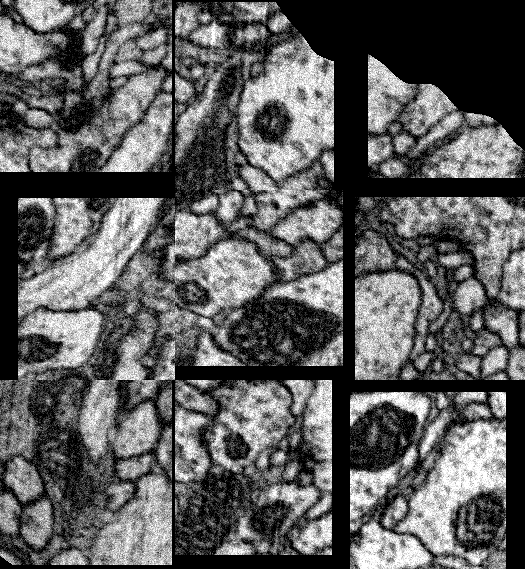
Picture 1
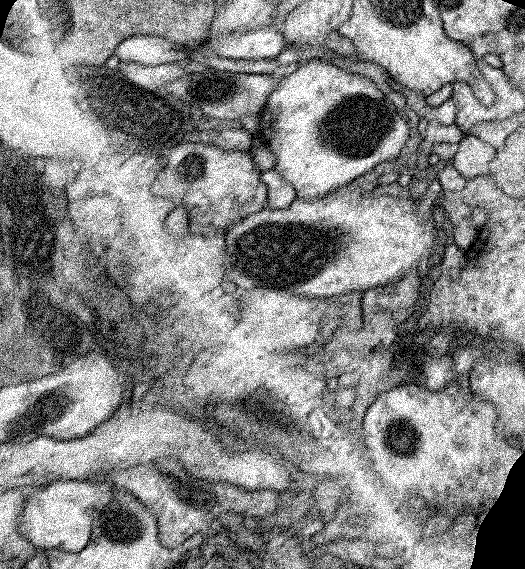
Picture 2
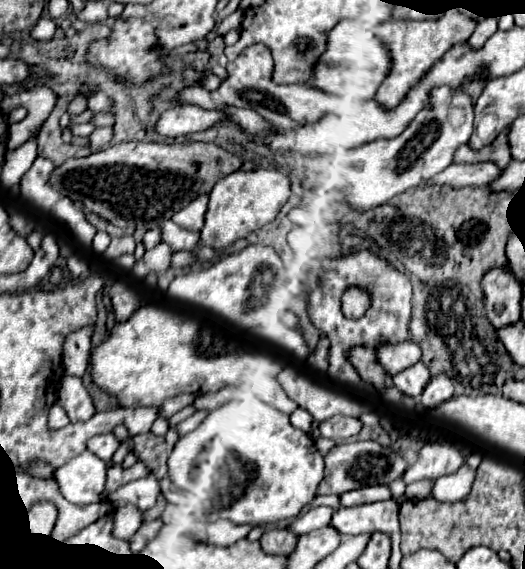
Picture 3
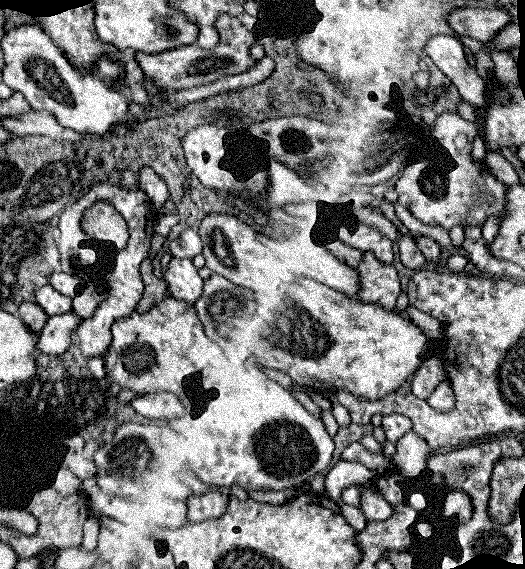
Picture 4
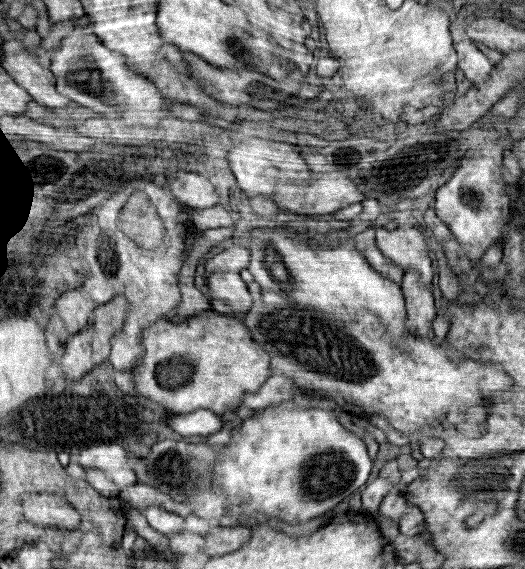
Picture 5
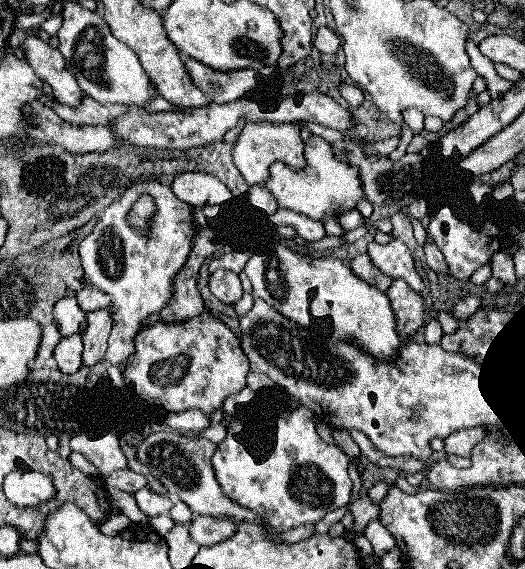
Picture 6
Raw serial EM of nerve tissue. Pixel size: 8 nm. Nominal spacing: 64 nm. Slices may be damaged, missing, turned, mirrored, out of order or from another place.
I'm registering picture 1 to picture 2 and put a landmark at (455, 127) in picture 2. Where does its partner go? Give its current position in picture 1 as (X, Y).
(504, 364)

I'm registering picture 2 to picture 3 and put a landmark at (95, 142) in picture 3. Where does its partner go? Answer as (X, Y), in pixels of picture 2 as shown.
(330, 486)

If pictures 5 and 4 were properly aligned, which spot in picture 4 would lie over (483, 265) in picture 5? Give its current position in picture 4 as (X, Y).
(445, 240)

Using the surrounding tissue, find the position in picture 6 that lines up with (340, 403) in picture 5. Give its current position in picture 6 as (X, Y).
(317, 413)

